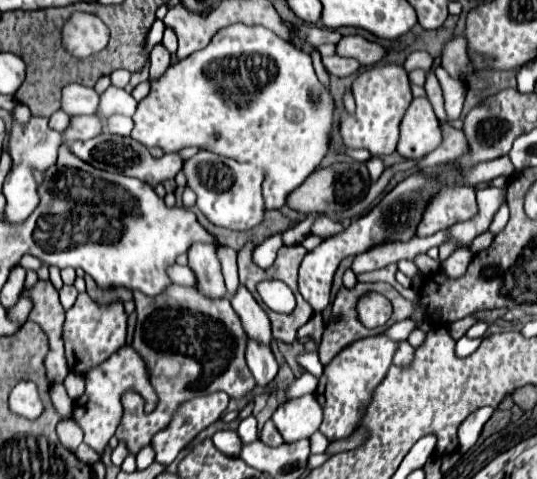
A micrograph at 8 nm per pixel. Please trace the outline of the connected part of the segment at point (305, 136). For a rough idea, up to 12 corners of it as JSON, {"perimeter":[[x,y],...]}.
{"perimeter":[[236,23],[170,65],[132,139],[262,167],[282,209],[328,151],[308,53]]}

